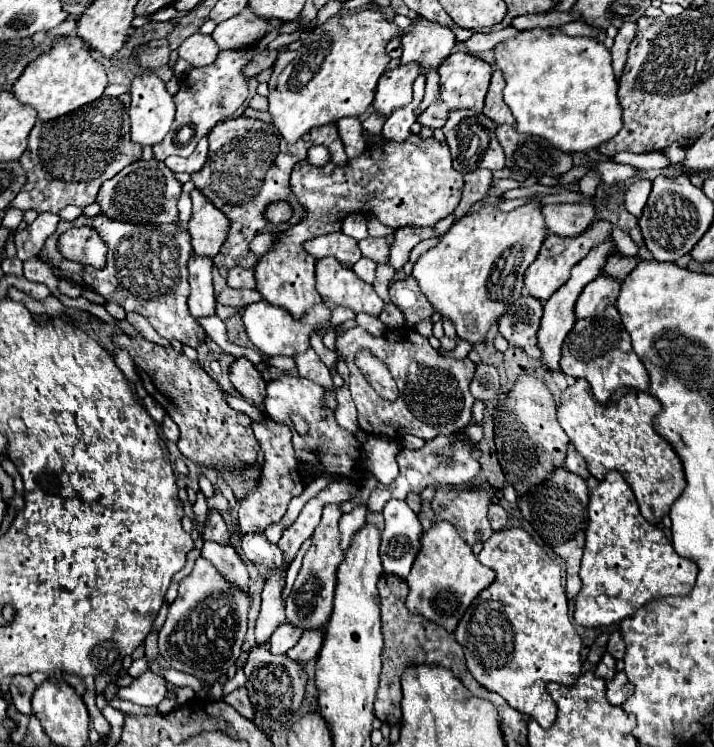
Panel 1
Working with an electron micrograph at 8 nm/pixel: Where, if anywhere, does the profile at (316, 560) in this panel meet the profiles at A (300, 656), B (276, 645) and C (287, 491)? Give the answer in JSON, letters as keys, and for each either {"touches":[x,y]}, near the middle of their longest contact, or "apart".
{"A":{"touches":[312,630]},"B":{"touches":[293,626]},"C":"apart"}

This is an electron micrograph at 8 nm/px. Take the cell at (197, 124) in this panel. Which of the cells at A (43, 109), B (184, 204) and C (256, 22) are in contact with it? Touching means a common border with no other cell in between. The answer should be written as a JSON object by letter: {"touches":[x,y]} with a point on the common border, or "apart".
{"A":"apart","B":"apart","C":{"touches":[250,43]}}

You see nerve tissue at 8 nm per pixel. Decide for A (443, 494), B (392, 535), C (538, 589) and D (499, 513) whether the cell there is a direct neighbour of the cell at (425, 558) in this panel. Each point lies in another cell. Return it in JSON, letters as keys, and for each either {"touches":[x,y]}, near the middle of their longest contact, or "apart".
{"A":{"touches":[456,530]},"B":{"touches":[416,555]},"C":{"touches":[480,591]},"D":"apart"}

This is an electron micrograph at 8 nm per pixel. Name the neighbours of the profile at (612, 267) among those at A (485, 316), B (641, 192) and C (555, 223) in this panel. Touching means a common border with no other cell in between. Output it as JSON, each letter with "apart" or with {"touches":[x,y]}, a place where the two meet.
{"A":"apart","B":"apart","C":"apart"}

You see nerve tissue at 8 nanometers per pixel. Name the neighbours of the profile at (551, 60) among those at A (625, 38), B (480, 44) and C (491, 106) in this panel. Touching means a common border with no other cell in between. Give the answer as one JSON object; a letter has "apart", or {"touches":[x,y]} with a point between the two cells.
{"A":{"touches":[612,66]},"B":{"touches":[506,39]},"C":{"touches":[502,95]}}

